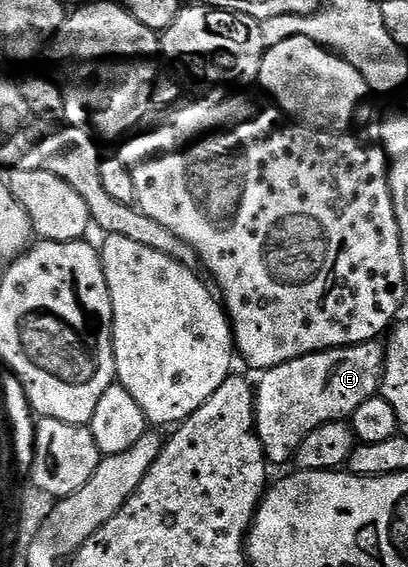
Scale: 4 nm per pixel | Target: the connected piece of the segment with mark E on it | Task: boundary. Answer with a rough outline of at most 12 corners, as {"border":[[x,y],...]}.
{"border":[[383,344],[261,372],[254,428],[271,463],[379,394]]}

